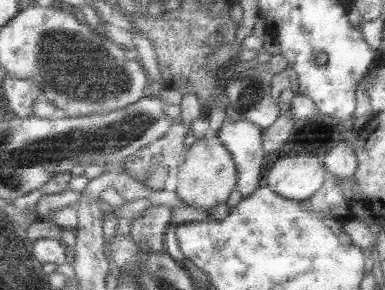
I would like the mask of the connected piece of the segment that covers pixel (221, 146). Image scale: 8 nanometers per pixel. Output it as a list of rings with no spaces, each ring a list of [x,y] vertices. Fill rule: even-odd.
[[[201,138],[194,142],[185,153],[182,163],[177,167],[178,185],[175,191],[182,201],[193,207],[209,211],[215,205],[227,203],[231,193],[238,186],[236,161],[225,144],[218,138]]]

